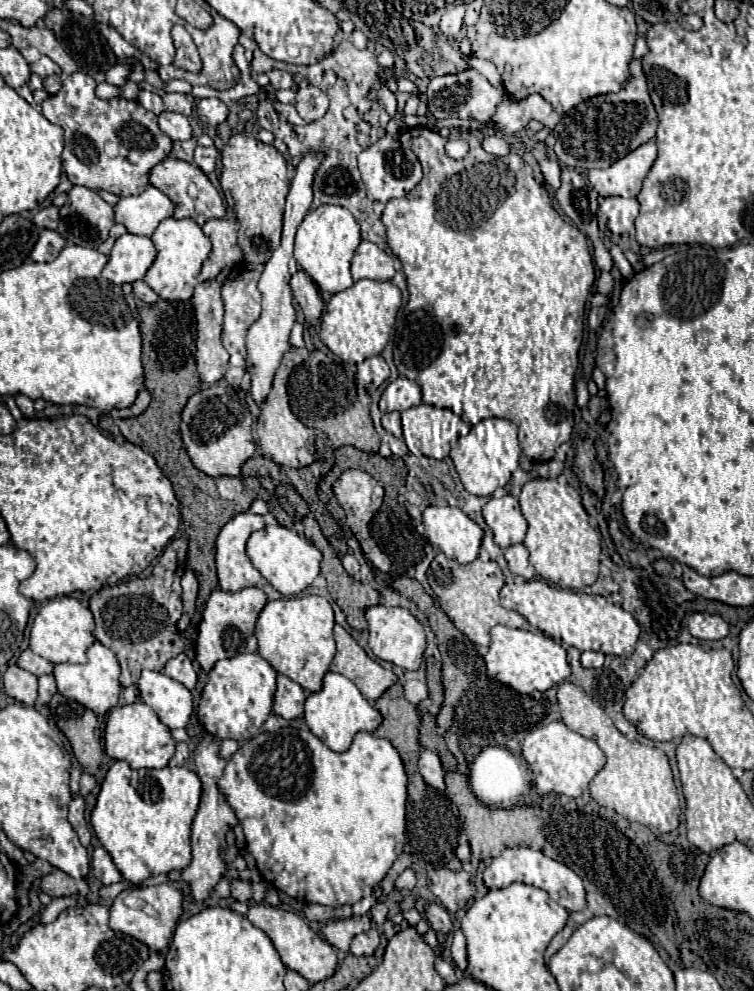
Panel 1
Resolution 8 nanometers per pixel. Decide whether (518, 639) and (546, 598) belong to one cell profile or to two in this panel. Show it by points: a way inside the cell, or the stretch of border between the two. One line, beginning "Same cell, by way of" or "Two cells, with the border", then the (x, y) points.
Two cells, with the border (528, 627), (532, 628), (532, 630), (542, 631), (544, 634), (547, 634), (548, 636), (554, 638), (554, 640), (560, 641), (564, 646)

